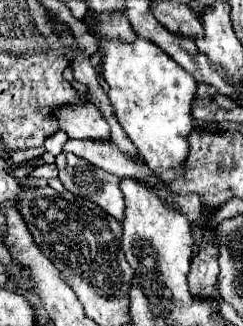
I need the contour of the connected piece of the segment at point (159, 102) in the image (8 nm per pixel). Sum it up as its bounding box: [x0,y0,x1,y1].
[102,39,196,181]

